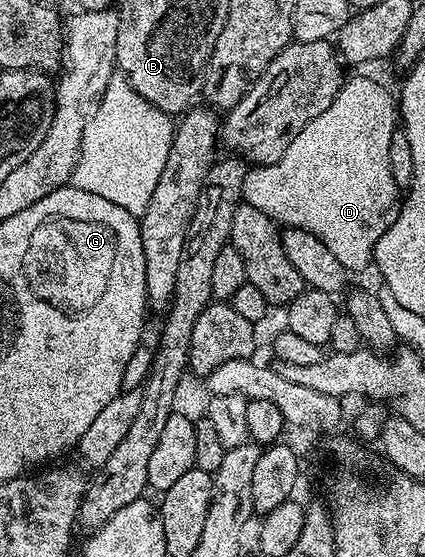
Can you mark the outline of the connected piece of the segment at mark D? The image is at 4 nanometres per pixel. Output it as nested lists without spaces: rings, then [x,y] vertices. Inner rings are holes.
[[[354,76],[351,80],[349,77],[343,83],[342,89],[336,94],[332,106],[328,106],[328,110],[324,110],[324,114],[320,114],[320,118],[312,118],[312,122],[308,122],[308,126],[304,126],[304,130],[300,130],[300,134],[296,134],[296,138],[292,138],[288,150],[284,150],[284,158],[280,158],[269,166],[262,166],[257,170],[247,171],[244,178],[244,186],[242,187],[242,199],[245,203],[256,206],[256,210],[264,213],[269,220],[288,228],[302,228],[305,232],[310,232],[316,238],[320,238],[320,242],[324,242],[324,246],[328,246],[328,250],[332,250],[332,254],[336,254],[336,258],[351,273],[358,272],[361,268],[367,267],[369,269],[374,259],[376,242],[380,240],[384,230],[388,230],[392,226],[392,222],[398,216],[400,207],[400,189],[397,182],[392,178],[392,170],[388,166],[388,146],[392,142],[395,131],[395,97],[393,100],[376,81],[369,80],[366,76]]]

